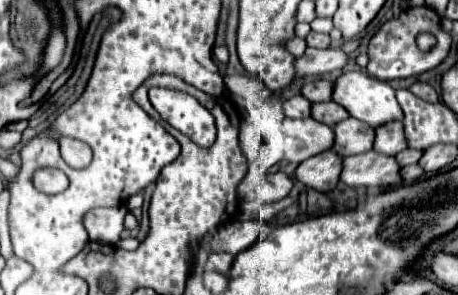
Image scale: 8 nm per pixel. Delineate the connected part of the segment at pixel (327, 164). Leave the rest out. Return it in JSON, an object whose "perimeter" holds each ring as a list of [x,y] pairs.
{"perimeter":[[[326,150],[320,152],[318,156],[312,156],[310,160],[304,160],[294,170],[294,176],[308,188],[328,192],[338,184],[340,172],[342,172],[342,158],[336,152]]]}

